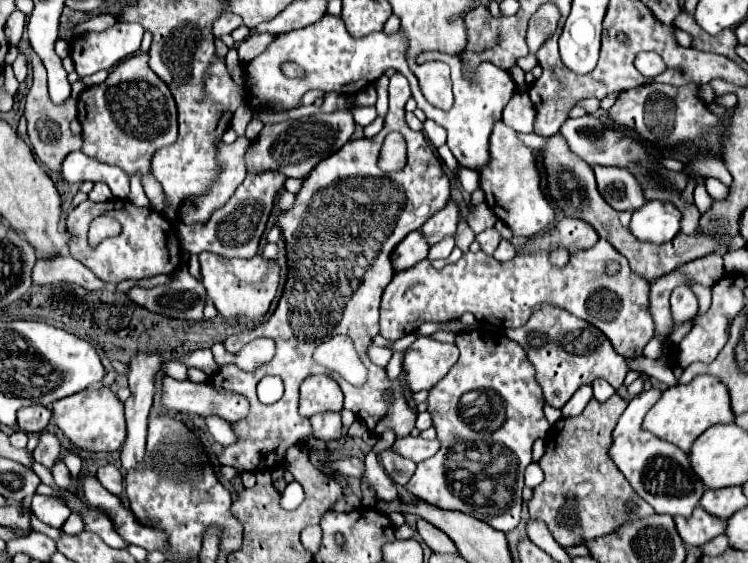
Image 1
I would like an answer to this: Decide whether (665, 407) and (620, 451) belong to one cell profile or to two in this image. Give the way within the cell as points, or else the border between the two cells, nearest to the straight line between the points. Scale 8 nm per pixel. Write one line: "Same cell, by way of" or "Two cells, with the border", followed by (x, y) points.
Two cells, with the border (662, 392), (659, 401), (645, 415), (643, 427), (653, 433), (653, 435), (688, 452)

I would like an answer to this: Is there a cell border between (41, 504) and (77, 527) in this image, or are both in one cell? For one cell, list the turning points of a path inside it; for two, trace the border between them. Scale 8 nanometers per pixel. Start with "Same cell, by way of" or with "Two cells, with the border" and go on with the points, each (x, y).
Two cells, with the border (61, 530), (61, 527), (65, 524), (65, 521), (67, 521), (69, 515), (71, 515), (72, 513)

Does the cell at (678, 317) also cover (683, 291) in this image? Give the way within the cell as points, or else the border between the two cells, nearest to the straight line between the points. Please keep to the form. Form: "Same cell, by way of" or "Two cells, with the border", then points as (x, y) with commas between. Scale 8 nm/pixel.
Same cell, by way of (685, 301)

